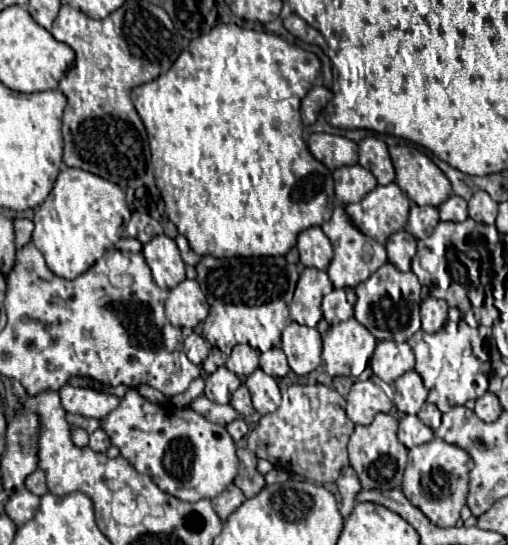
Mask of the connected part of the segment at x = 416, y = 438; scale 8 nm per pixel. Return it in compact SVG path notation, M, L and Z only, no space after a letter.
M405 415L399 421L399 441L405 447L411 449L411 447L423 445L431 439L433 439L433 431L417 415Z

